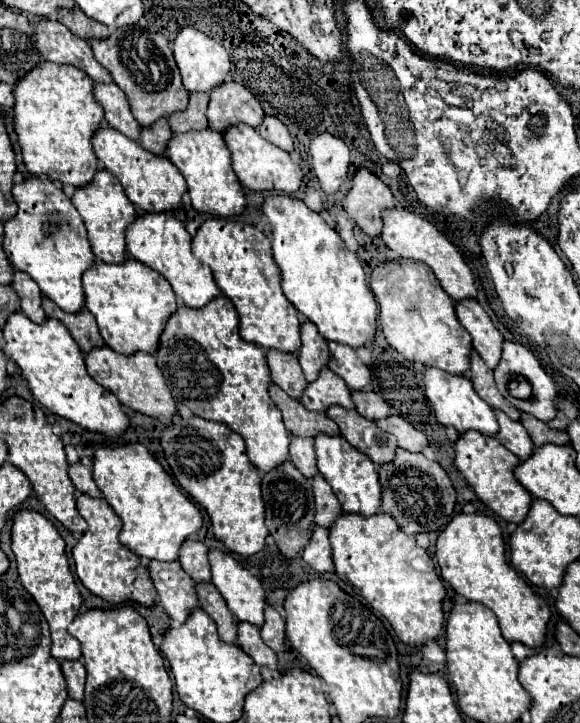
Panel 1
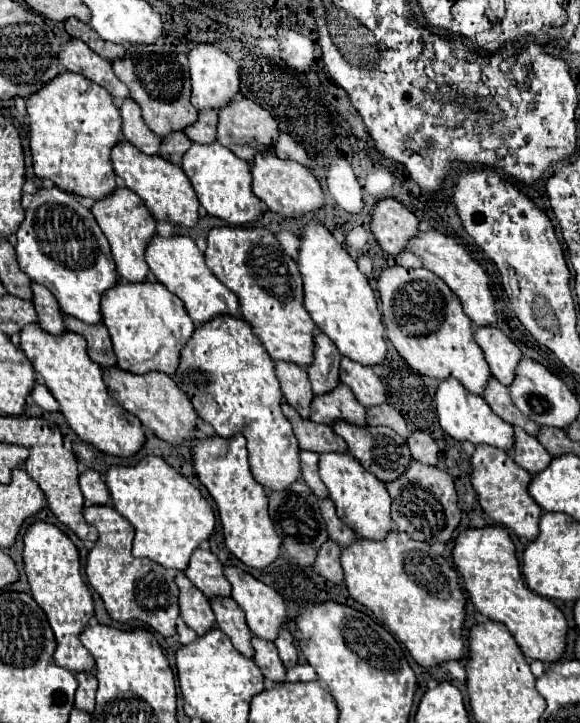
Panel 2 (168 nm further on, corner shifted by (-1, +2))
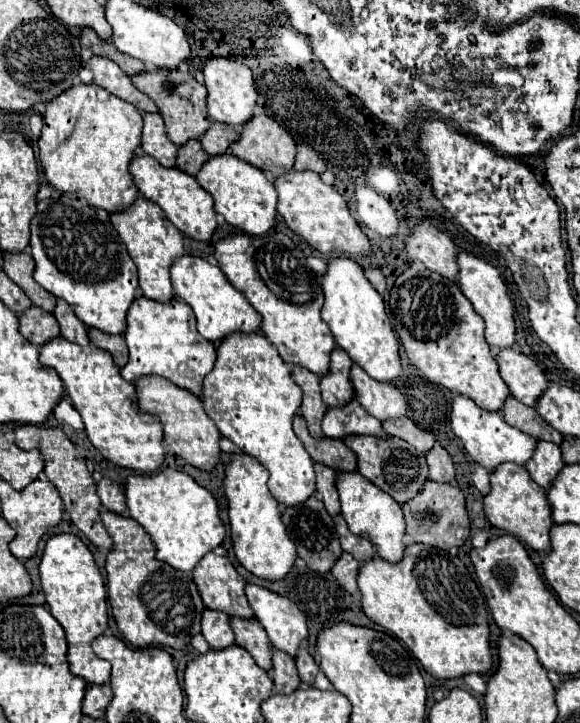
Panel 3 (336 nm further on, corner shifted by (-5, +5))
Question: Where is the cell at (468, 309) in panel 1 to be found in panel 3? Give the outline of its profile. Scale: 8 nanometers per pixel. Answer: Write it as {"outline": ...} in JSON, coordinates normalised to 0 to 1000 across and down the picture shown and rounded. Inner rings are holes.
{"outline":[[[867,480],[864,485],[857,485],[853,499],[881,546],[898,557],[919,563],[943,533],[943,521],[929,510],[929,505],[891,480]]]}

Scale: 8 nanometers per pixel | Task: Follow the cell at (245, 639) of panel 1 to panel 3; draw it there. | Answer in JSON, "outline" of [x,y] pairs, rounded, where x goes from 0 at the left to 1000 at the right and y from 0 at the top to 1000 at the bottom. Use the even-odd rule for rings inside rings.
{"outline":[[[471,898],[471,925],[467,925],[467,939],[474,945],[478,959],[502,959],[512,953],[516,934],[509,923],[509,911],[481,898]]]}

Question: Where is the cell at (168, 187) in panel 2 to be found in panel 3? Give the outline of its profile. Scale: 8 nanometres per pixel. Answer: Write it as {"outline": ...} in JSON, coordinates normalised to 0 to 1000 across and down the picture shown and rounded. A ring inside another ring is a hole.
{"outline":[[[233,214],[226,228],[222,228],[226,245],[240,261],[240,267],[253,275],[260,275],[264,281],[271,281],[284,300],[316,322],[322,322],[333,331],[343,333],[357,333],[364,331],[371,314],[374,314],[374,303],[371,303],[371,292],[367,292],[367,275],[360,267],[350,264],[350,259],[340,253],[340,248],[305,231],[281,231],[271,220],[257,217],[257,214]]]}

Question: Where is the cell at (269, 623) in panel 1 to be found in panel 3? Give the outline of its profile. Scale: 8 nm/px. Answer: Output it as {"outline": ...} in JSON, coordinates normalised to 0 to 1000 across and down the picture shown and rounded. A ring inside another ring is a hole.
{"outline":[[[516,895],[512,906],[509,906],[509,917],[512,917],[512,925],[516,925],[519,942],[526,942],[529,947],[540,947],[543,934],[550,931],[550,920],[547,920],[543,911],[529,903],[526,895]]]}

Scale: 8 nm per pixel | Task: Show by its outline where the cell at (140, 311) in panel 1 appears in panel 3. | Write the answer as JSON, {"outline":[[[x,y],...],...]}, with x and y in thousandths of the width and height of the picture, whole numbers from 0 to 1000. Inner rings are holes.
{"outline":[[[247,408],[229,414],[226,425],[219,427],[219,452],[212,466],[222,480],[222,502],[209,510],[209,521],[216,527],[264,516],[336,546],[347,544],[350,524],[367,510],[371,477],[340,458],[333,430],[326,430],[326,425],[319,425],[319,419],[312,419],[305,411],[288,419]]]}

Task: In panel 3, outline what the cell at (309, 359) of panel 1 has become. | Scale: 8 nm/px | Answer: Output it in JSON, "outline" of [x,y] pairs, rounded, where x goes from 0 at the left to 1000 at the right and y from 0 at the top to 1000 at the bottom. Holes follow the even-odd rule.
{"outline":[[[578,480],[571,488],[567,513],[550,524],[557,557],[564,563],[588,563],[609,552],[609,533],[602,527],[605,505],[605,494],[588,480]]]}

